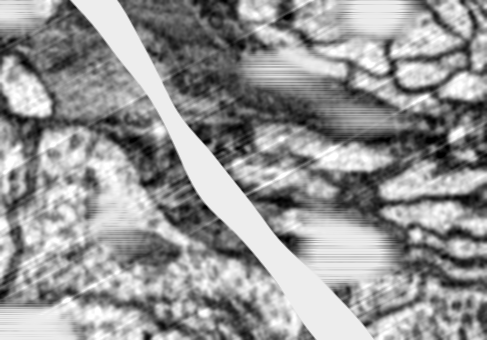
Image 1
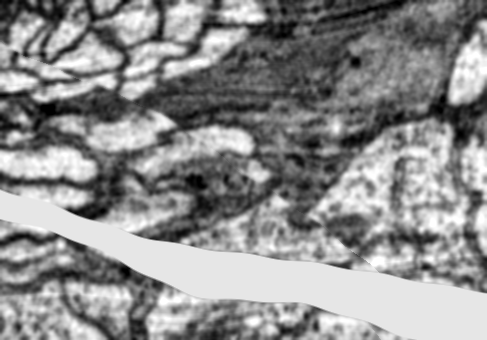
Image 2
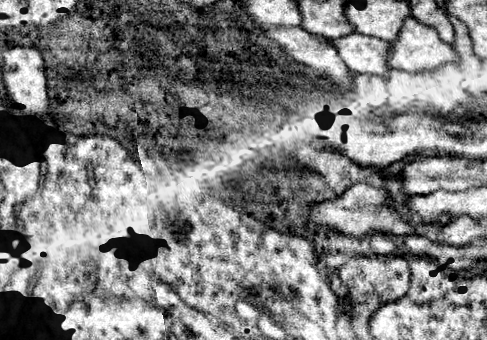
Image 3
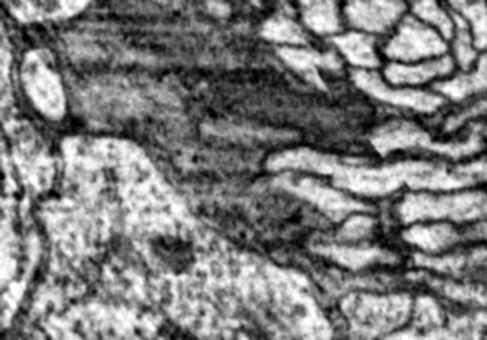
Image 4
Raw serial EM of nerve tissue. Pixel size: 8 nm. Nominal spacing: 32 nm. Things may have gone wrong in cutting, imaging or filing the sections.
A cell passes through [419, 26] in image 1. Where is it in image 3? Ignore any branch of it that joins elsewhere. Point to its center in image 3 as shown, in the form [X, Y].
[420, 47]

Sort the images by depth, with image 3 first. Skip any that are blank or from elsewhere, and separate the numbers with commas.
3, 4, 2, 1

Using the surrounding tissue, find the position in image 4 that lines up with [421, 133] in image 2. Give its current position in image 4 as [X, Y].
[92, 146]

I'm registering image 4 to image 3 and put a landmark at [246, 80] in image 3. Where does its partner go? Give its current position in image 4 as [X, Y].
[266, 104]

